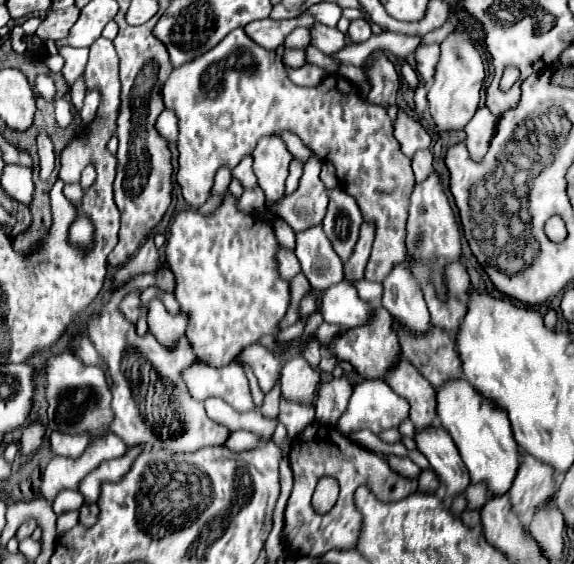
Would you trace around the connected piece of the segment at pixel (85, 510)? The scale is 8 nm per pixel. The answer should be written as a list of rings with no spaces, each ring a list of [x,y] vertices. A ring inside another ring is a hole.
[[[98,505],[80,507],[80,523],[84,527],[92,527],[98,521]]]

